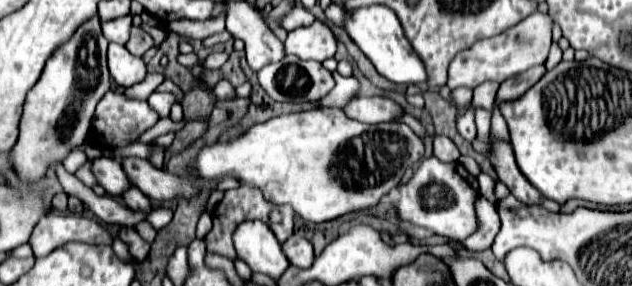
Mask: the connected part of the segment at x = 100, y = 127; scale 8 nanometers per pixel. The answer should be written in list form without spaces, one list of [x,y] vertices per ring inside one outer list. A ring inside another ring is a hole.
[[[109,90],[97,104],[95,116],[91,120],[89,140],[93,140],[97,148],[125,148],[125,146],[131,146],[145,130],[153,128],[157,120],[159,120],[157,112],[153,112],[147,102],[133,100],[133,98],[127,98],[123,92]],[[123,130],[133,130],[133,132],[123,132]]]

